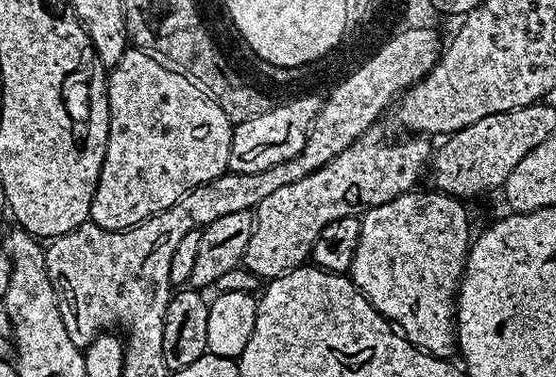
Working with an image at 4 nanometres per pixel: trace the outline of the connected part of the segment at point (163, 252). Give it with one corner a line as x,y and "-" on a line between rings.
167,211
133,225
131,229
105,229
93,223
76,227
71,233
53,238
45,246
46,270
52,279
52,287
56,291
56,299
60,307
60,317
64,319
64,327
68,327
68,336
80,350
86,350
98,336
109,334
120,325
126,329
154,329
160,331
164,327
164,315
172,296
170,272
172,271
172,255
176,255
176,247
187,240
190,232
201,231
207,225
216,223
218,213
178,213

